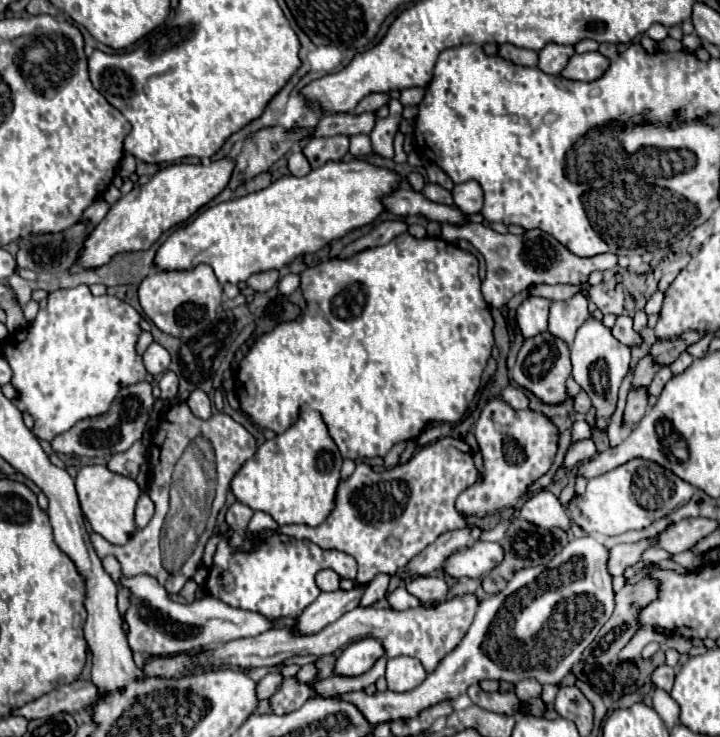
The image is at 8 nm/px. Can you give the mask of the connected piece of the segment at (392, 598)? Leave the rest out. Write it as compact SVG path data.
M398 587L392 593L387 593L386 600L396 610L406 610L416 606L433 606L437 604L436 601L420 602L420 600L408 593L403 587Z

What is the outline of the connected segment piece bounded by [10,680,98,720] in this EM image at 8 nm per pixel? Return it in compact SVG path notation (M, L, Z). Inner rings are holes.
M76 680L72 684L54 688L50 694L44 694L42 698L36 698L34 702L20 706L18 710L12 710L10 714L18 714L26 720L36 720L58 712L78 712L84 706L94 704L96 698L98 698L98 690L94 688L92 682Z

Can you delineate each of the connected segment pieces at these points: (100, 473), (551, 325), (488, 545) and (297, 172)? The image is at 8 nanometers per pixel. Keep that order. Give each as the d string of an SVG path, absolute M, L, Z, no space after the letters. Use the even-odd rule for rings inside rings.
M94 464L94 466L80 468L80 472L76 476L76 492L80 498L82 512L86 514L88 522L96 534L104 536L112 544L126 544L134 536L134 530L136 530L134 508L142 494L136 480L126 478L122 474L114 474L106 466Z
M574 294L570 300L552 302L548 316L548 332L562 338L568 346L574 342L576 330L590 318L588 300L582 294Z
M474 542L470 548L464 548L452 554L444 570L452 578L480 578L488 574L494 566L498 566L504 558L504 550L498 542Z
M292 150L290 158L288 158L288 168L294 176L306 176L312 168L310 168L310 162L306 160L306 156L300 152L300 150Z

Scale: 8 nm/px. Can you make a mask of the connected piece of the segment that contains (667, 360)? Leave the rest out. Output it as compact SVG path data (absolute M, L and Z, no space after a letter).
M690 330L690 332L684 332L684 334L682 334L680 338L676 338L676 340L662 340L662 342L656 342L656 344L652 346L650 354L654 354L656 362L670 366L670 364L686 350L686 346L694 344L694 342L700 340L700 338L702 338L700 332Z

